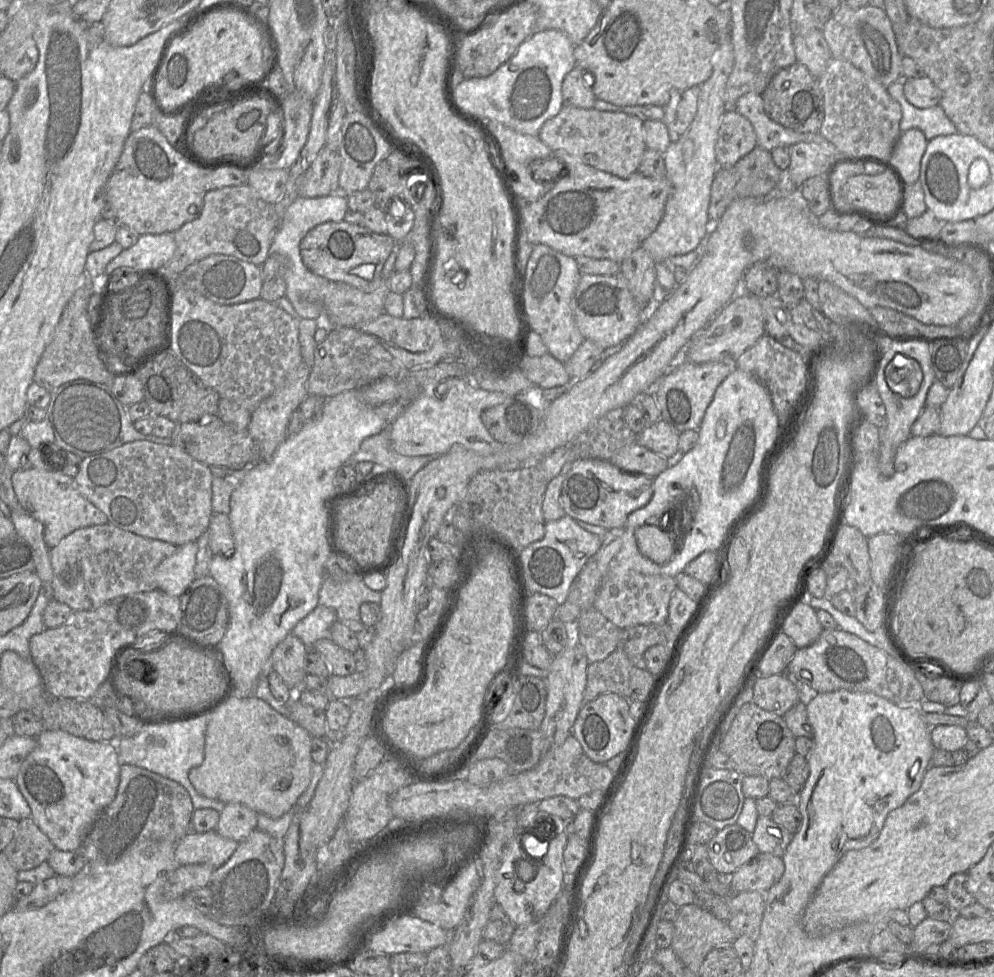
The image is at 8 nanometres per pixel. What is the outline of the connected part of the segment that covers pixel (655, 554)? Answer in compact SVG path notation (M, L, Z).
M644 525L635 532L635 538L641 554L657 564L665 564L675 555L676 544L670 541L669 535L654 525Z

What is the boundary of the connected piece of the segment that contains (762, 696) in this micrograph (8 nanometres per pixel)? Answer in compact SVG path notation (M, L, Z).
M786 673L758 676L752 701L760 708L782 717L799 702L799 692Z

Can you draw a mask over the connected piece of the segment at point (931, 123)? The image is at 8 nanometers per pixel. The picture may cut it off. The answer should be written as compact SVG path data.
M902 75L887 87L889 94L900 104L902 109L901 132L918 128L925 134L928 141L941 135L959 133L941 105L918 108L907 100L904 93L904 84L907 79L909 78Z

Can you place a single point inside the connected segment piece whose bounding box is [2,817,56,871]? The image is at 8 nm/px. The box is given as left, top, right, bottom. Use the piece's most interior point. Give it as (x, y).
(29, 847)

